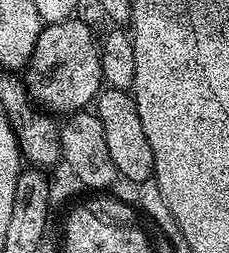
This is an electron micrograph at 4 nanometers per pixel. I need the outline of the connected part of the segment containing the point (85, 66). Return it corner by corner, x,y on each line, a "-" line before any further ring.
79,18
45,24
38,34
34,54
26,69
28,95
41,100
49,113
71,114
85,111
102,91
104,75
100,61
97,29

